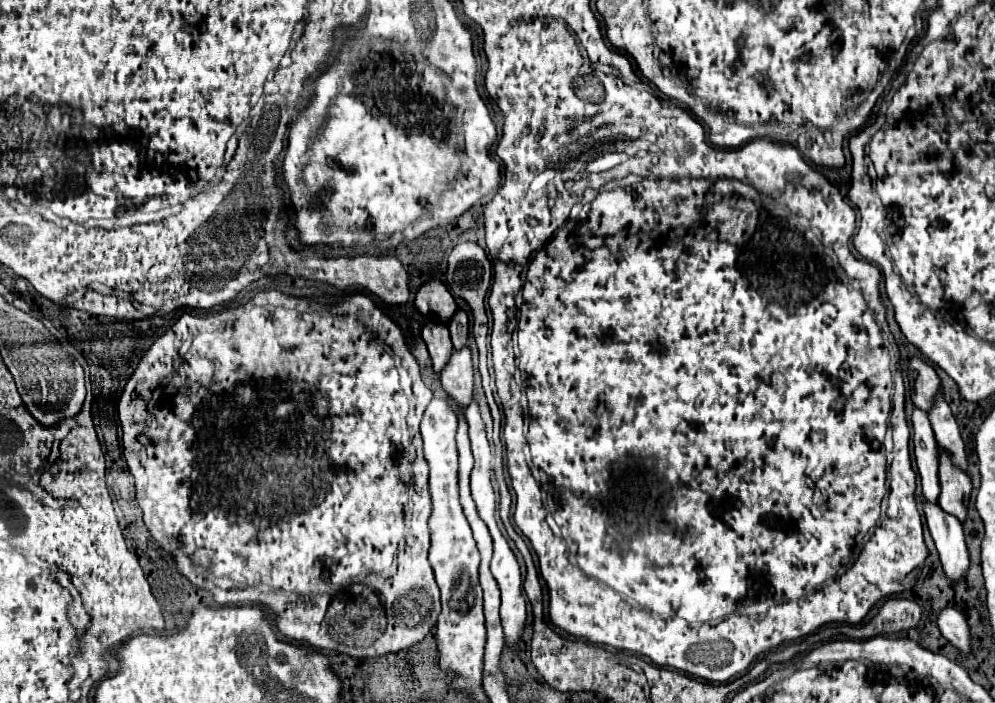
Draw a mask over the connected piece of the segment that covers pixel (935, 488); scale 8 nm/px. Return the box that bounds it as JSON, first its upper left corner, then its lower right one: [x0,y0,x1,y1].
[912,408,940,502]

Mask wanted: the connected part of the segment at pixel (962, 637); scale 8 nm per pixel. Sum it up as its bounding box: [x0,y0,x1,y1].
[938,608,970,650]

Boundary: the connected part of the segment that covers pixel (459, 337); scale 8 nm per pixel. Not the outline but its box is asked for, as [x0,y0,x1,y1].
[450,308,468,348]

